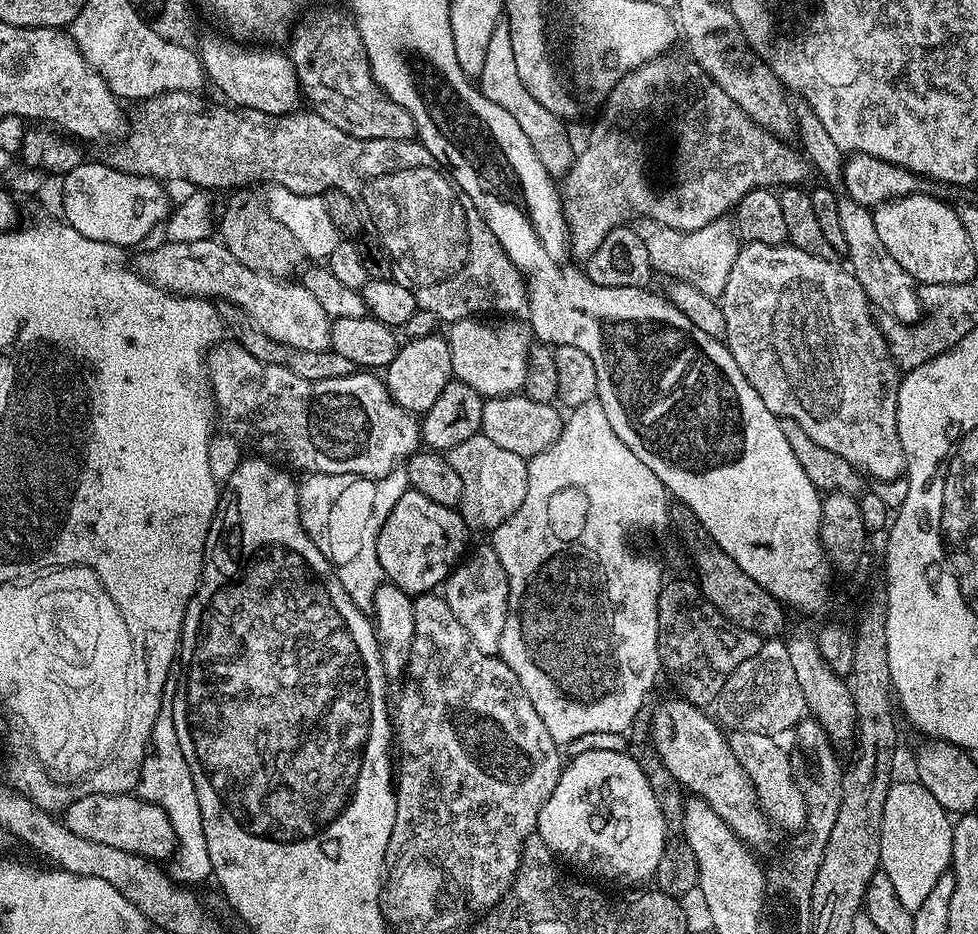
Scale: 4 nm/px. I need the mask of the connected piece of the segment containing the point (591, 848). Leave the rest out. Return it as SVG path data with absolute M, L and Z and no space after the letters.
M588 748L561 767L558 786L554 786L554 794L546 798L538 814L536 832L553 856L561 861L569 860L582 871L600 880L613 880L616 884L651 881L656 874L658 858L662 858L662 850L666 847L662 810L658 810L658 798L654 798L646 774L638 770L638 762L634 762L627 751L615 752L612 748Z

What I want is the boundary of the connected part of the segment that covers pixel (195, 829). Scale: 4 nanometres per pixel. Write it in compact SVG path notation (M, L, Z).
M170 682L164 687L165 699L158 710L152 737L148 740L148 753L140 767L140 781L136 783L134 792L141 800L166 810L166 818L170 818L170 826L174 826L178 851L167 865L168 875L177 885L196 886L192 884L200 884L212 876L212 863L206 850L206 834L202 830L202 810L198 806L194 778L190 778L190 766L186 766L186 754L182 754L182 746L178 743L178 730L174 730L172 699L175 697L176 684Z

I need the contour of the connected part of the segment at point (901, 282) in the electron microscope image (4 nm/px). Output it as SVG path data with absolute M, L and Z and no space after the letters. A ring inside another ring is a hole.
M844 198L840 200L838 215L842 218L842 234L846 237L847 263L856 281L862 286L862 290L868 296L873 305L876 304L891 319L903 324L914 324L921 319L920 294L917 281L912 275L890 255L890 250L882 246L882 238L878 238L878 229L874 227L873 209L865 204L859 204L853 200ZM852 263L852 264L851 264Z

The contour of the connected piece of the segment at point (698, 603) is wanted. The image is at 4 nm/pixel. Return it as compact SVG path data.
M676 578L669 579L660 589L658 598L658 654L660 667L672 675L680 687L679 695L691 704L715 705L726 678L734 674L736 664L751 656L759 647L759 640L749 636L721 619L711 606L706 604L696 589L688 584L679 584Z

